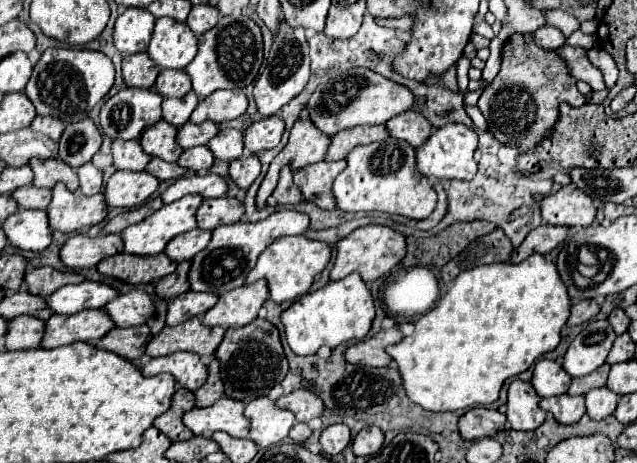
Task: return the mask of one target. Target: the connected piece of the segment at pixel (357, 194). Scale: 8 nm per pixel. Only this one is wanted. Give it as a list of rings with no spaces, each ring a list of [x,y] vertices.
[[[387,137],[377,143],[359,145],[347,157],[347,167],[337,175],[333,183],[333,195],[337,209],[359,213],[359,211],[381,211],[391,215],[403,215],[407,219],[427,219],[437,203],[437,193],[433,191],[427,177],[423,177],[415,167],[415,149],[405,141]]]

